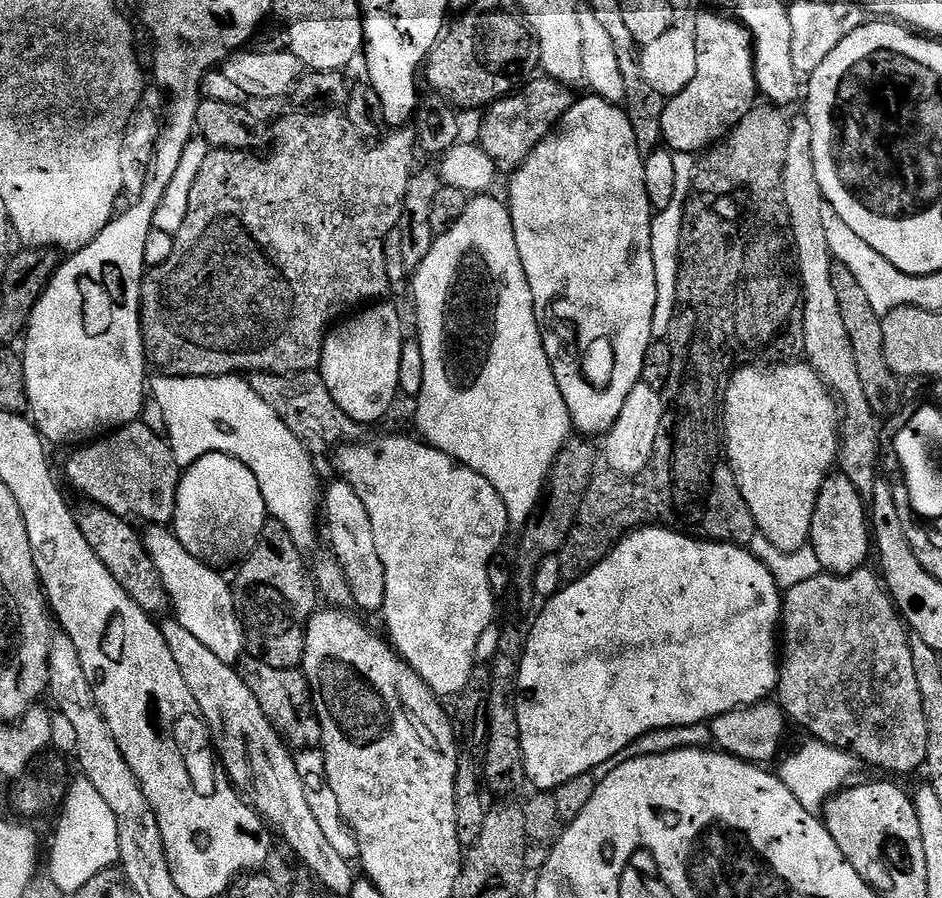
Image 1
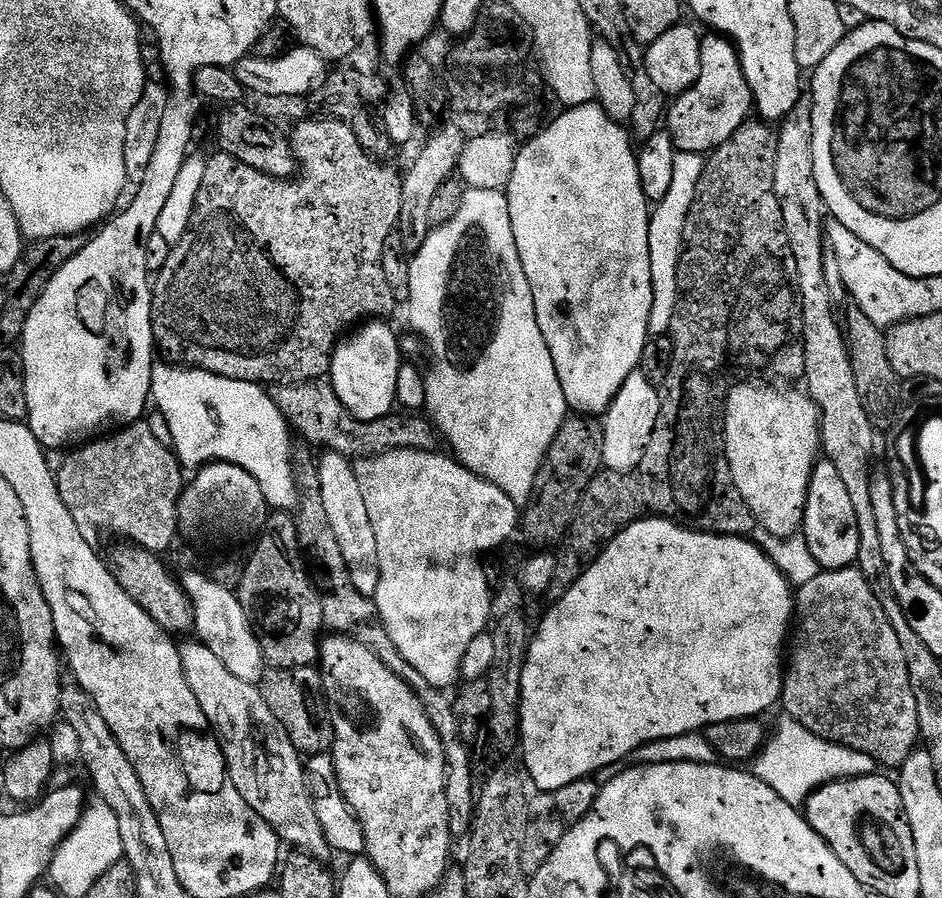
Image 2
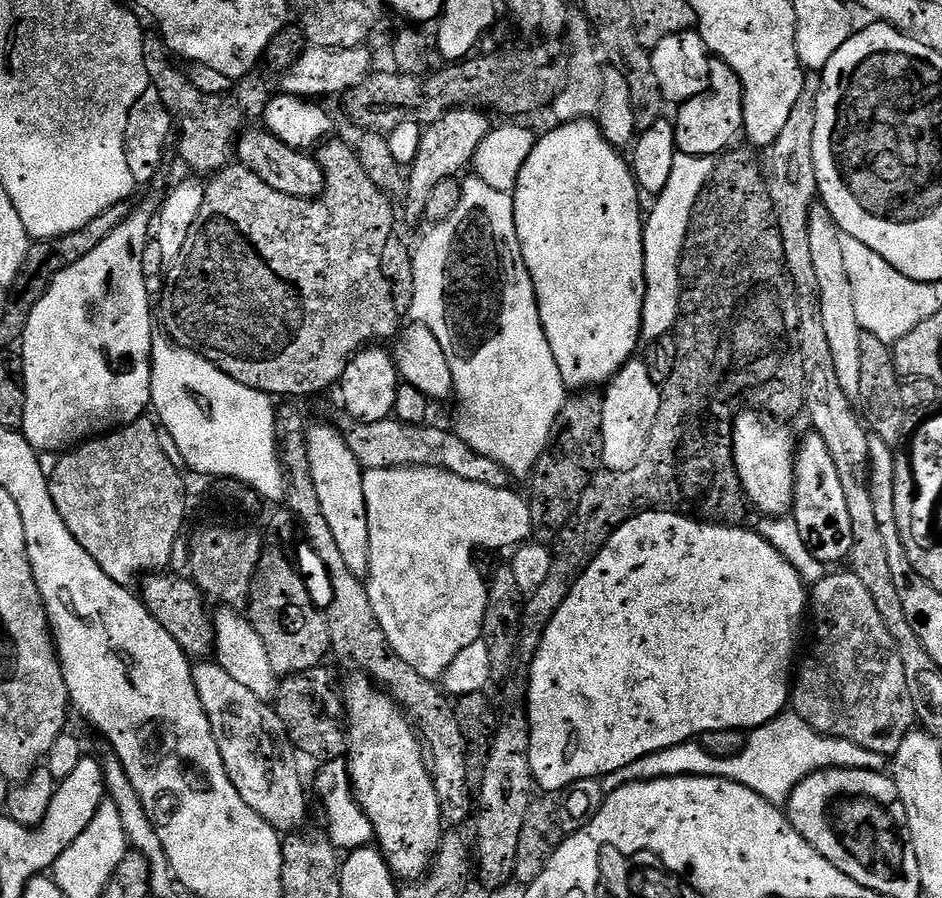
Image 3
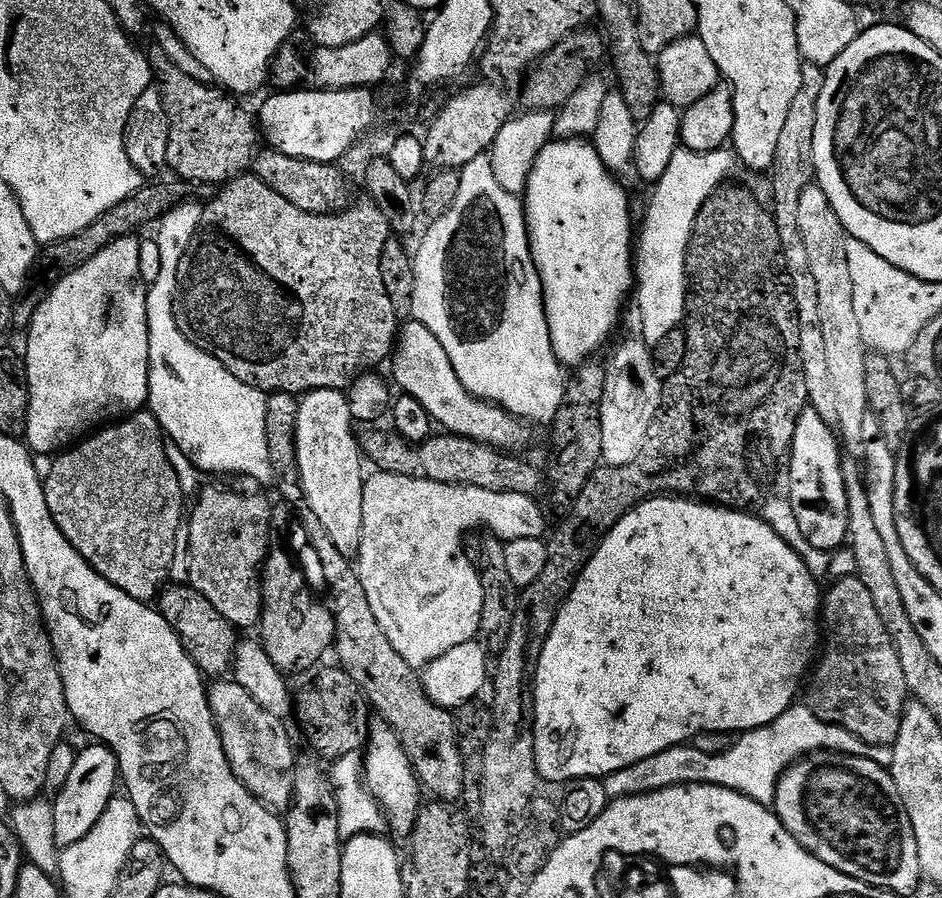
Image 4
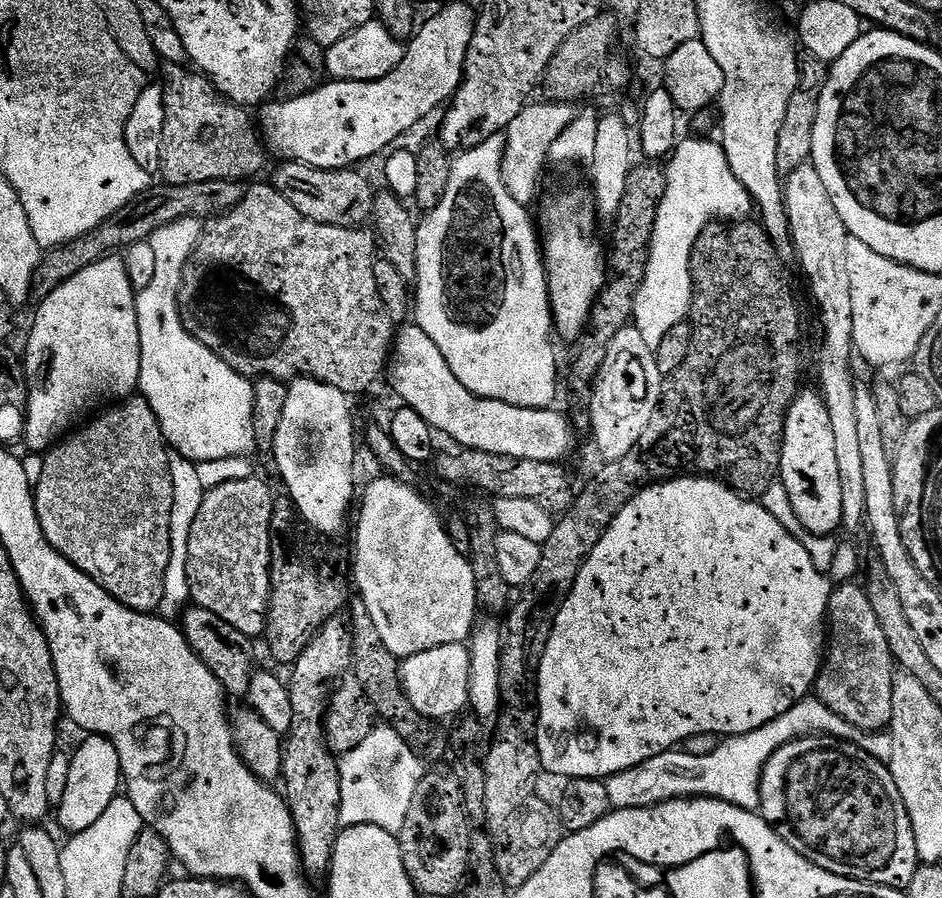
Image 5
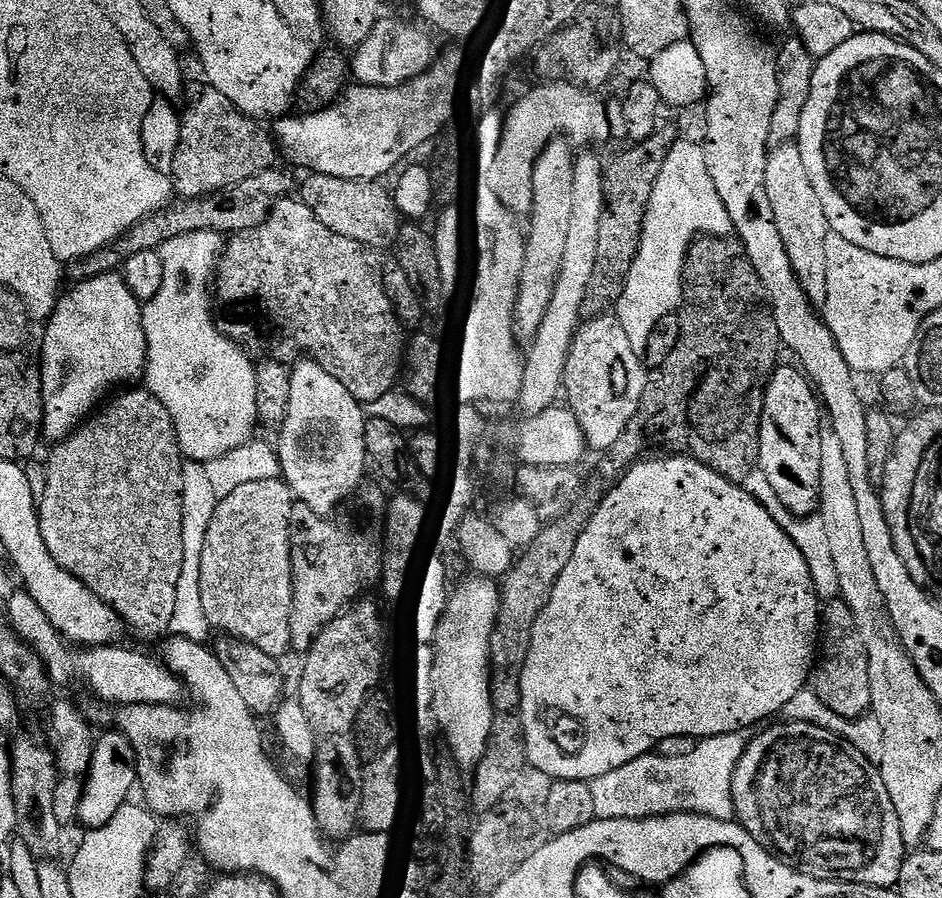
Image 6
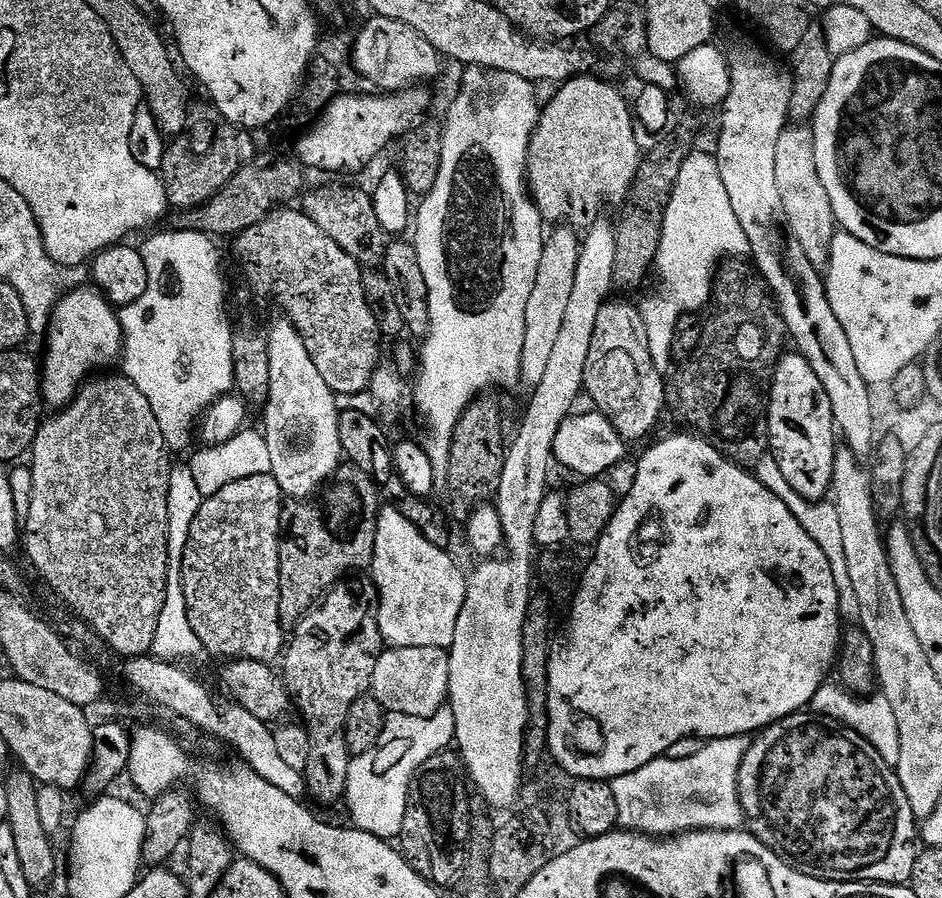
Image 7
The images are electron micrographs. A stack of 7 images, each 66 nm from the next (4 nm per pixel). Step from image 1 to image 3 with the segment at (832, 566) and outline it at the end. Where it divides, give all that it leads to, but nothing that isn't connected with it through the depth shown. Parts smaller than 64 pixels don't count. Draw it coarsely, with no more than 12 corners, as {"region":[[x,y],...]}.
{"region":[[814,430],[798,444],[790,516],[818,562],[854,546],[846,493]]}

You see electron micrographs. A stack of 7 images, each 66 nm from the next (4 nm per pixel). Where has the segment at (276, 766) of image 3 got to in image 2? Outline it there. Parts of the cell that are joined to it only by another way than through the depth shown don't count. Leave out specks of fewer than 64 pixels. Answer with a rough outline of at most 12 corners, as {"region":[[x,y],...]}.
{"region":[[198,640],[182,674],[250,810],[331,861],[305,761],[261,689]]}

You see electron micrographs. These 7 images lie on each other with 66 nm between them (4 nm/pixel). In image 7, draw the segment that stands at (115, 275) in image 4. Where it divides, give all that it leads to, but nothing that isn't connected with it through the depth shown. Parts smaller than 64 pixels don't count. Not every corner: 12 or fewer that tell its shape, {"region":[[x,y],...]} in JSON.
{"region":[[103,292],[61,295],[48,325],[42,399],[52,410],[122,356]]}

